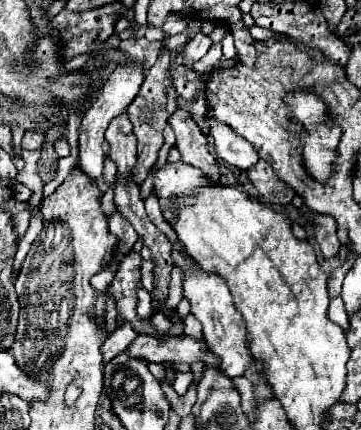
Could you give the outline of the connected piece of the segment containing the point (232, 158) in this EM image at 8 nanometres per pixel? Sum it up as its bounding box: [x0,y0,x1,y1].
[207,106,259,170]

